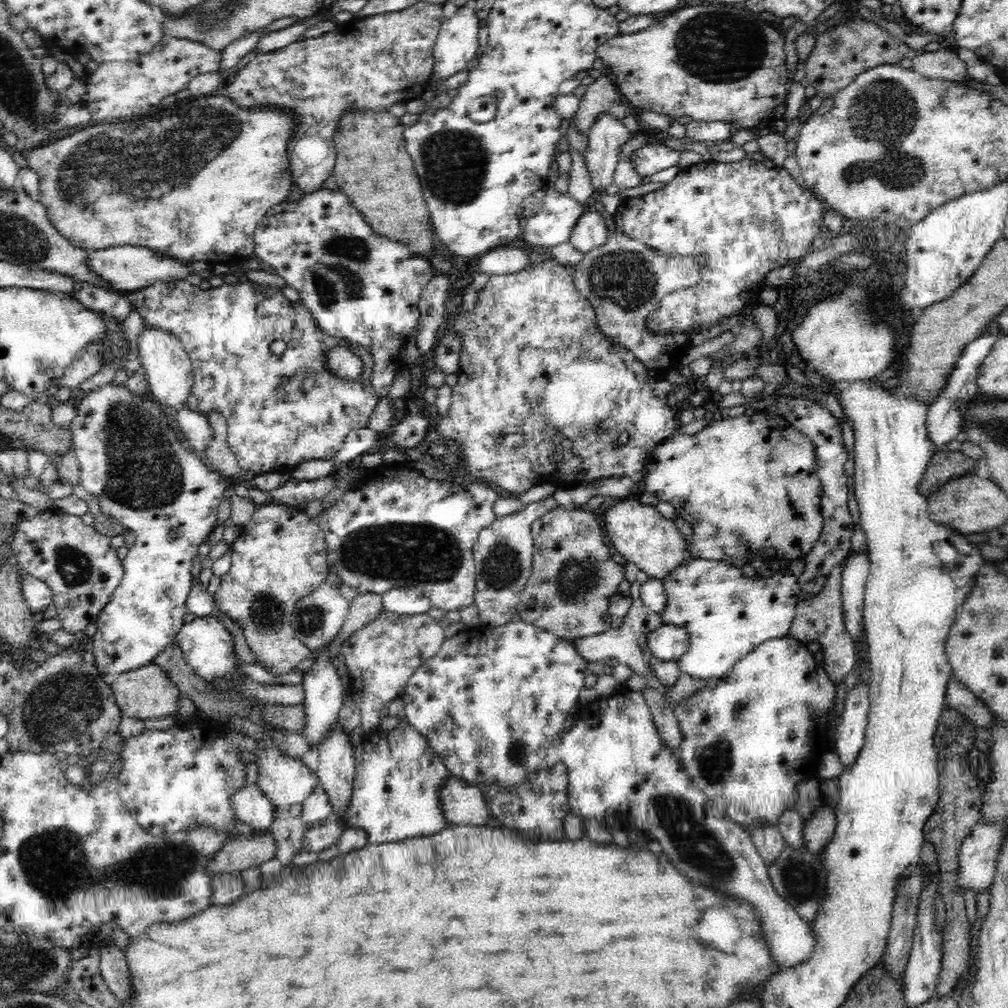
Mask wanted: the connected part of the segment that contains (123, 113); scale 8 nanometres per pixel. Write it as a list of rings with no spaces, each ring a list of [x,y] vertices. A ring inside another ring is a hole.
[[[164,35],[150,51],[136,59],[99,63],[98,70],[92,72],[88,82],[85,82],[88,94],[84,107],[92,112],[94,124],[116,123],[118,120],[130,120],[134,116],[142,118],[156,110],[164,98],[187,88],[194,77],[218,71],[220,62],[221,52],[215,52],[198,42]]]

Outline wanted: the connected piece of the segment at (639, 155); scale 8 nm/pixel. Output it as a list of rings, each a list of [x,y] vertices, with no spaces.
[[[658,140],[644,144],[631,154],[632,164],[640,176],[652,176],[678,164],[680,151],[664,145]]]

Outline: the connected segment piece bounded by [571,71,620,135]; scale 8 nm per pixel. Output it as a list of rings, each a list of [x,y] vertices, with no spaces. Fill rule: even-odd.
[[[603,71],[595,74],[594,82],[587,86],[585,94],[580,98],[579,108],[572,117],[571,125],[587,135],[598,114],[609,111],[619,98],[614,79]]]

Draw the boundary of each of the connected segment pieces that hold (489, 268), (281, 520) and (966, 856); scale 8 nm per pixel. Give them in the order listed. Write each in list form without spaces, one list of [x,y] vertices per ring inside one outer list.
[[[498,246],[479,258],[481,272],[488,275],[516,274],[529,264],[527,252],[522,247]]]
[[[274,502],[258,506],[256,512],[254,512],[252,516],[252,520],[250,520],[248,524],[242,526],[238,538],[233,544],[231,544],[231,566],[228,572],[221,577],[222,584],[213,594],[213,597],[215,598],[217,608],[226,614],[230,620],[233,620],[236,624],[242,626],[246,642],[249,649],[254,652],[257,664],[260,664],[262,668],[265,668],[270,674],[274,674],[274,676],[282,676],[282,674],[290,674],[290,672],[294,672],[296,666],[298,666],[300,662],[304,662],[306,658],[310,657],[311,650],[306,644],[304,644],[304,642],[296,638],[296,632],[298,632],[298,630],[296,630],[296,626],[292,624],[292,616],[294,616],[297,611],[295,610],[296,603],[307,594],[310,594],[313,590],[316,590],[318,585],[322,585],[322,582],[325,582],[329,573],[328,570],[332,568],[332,565],[328,561],[328,554],[325,534],[317,520],[308,517],[305,511],[301,508],[288,507]]]
[[[980,820],[966,836],[958,856],[959,868],[955,872],[956,886],[960,884],[960,890],[972,888],[980,892],[994,882],[995,858],[1006,838],[1004,829],[983,824]]]

